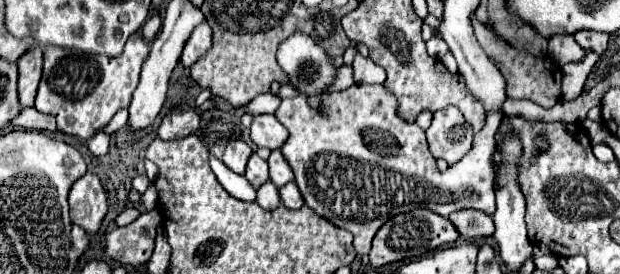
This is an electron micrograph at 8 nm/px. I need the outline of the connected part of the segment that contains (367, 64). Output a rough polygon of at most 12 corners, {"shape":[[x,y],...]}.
{"shape":[[356,48],[353,78],[358,84],[383,84],[385,70]]}

